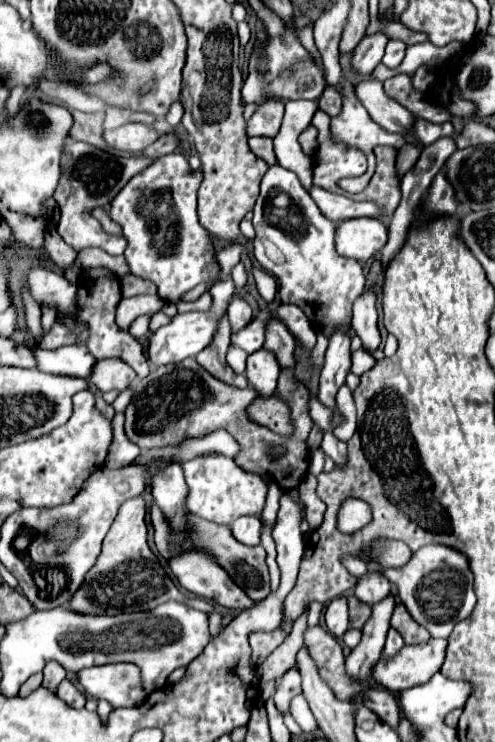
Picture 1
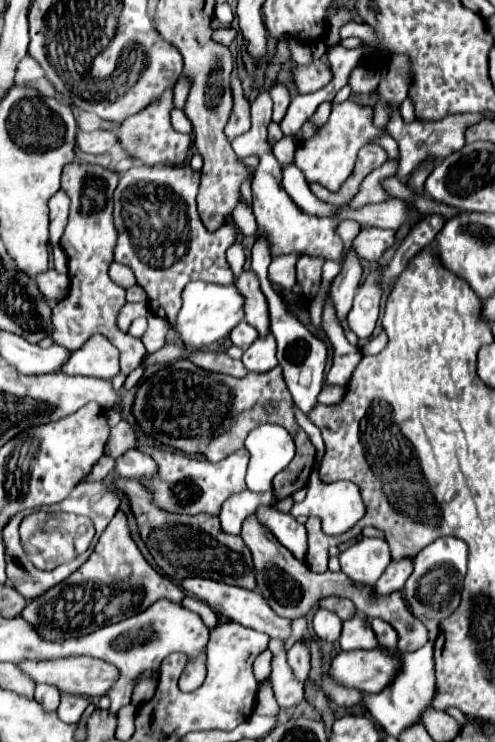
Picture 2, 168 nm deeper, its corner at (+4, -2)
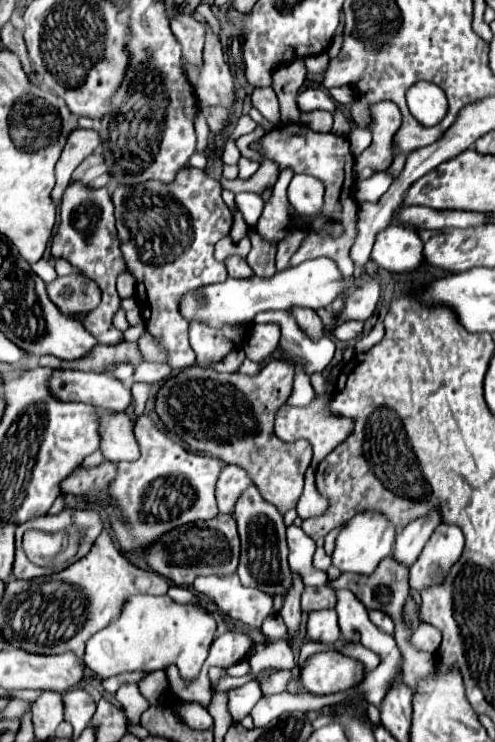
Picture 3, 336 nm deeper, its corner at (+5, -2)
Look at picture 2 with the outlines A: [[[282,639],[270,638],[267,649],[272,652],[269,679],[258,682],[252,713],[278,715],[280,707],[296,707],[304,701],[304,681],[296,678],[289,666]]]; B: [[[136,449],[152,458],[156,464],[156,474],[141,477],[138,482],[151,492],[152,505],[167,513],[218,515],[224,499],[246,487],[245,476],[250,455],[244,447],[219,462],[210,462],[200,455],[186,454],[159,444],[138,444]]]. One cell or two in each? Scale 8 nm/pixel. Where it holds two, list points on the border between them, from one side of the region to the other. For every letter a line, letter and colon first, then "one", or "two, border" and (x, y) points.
A: two, border (269, 678), (274, 693), (279, 707)
B: one

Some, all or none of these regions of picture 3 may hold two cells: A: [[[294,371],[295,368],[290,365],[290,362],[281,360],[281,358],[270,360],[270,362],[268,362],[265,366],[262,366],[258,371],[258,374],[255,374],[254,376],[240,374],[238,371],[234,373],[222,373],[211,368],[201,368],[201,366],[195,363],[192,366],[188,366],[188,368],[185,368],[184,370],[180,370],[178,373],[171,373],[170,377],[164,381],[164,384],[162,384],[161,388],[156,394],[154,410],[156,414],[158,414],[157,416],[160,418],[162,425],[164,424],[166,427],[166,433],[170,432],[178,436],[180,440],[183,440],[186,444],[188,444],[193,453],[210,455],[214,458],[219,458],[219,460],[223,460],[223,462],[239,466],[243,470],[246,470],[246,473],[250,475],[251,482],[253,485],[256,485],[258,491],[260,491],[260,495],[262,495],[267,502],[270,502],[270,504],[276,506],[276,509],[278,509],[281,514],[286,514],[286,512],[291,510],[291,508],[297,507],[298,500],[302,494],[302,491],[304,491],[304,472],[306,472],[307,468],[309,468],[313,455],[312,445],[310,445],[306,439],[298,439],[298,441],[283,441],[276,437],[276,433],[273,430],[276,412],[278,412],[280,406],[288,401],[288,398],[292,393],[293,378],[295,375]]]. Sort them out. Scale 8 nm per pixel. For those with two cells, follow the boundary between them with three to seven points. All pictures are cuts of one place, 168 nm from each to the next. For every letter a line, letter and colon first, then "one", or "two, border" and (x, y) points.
A: one

